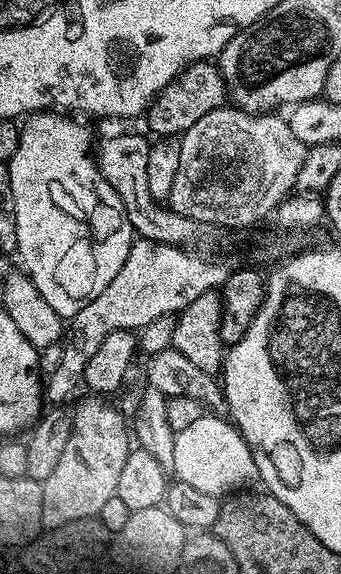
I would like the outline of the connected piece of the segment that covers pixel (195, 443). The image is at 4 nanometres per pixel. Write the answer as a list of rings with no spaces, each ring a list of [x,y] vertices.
[[[202,413],[186,429],[175,434],[174,473],[179,482],[202,489],[202,493],[228,497],[247,488],[244,486],[257,478],[258,468],[255,454],[236,423],[227,423],[219,417],[216,413]]]

